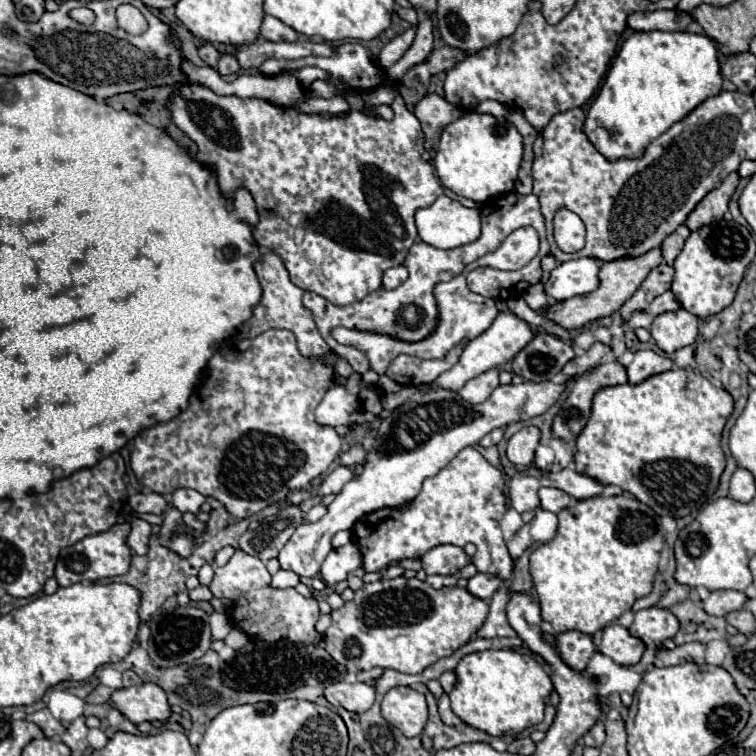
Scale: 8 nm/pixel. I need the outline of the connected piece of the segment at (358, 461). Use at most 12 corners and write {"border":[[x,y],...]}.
{"border":[[361,445],[341,455],[341,463],[361,473],[365,451]]}

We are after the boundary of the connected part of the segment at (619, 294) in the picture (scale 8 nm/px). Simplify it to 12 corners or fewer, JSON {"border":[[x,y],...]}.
{"border":[[661,249],[601,263],[599,287],[547,307],[563,329],[611,317],[649,271]]}

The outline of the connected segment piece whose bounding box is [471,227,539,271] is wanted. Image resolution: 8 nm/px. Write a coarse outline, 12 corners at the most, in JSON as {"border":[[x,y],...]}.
{"border":[[533,227],[509,233],[497,251],[471,263],[521,269],[539,253]]}

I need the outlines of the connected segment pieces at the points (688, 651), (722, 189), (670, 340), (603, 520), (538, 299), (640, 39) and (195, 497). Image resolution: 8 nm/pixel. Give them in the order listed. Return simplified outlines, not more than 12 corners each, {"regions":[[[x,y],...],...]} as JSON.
{"regions":[[[703,643],[659,649],[663,665],[705,663]],[[727,175],[689,213],[685,225],[697,231],[727,213],[739,175]],[[661,313],[651,335],[667,355],[695,343],[697,317]],[[629,493],[563,509],[529,557],[543,621],[595,635],[653,589]],[[541,283],[527,287],[527,305],[547,305]],[[629,35],[583,133],[609,161],[721,93],[715,41]],[[179,487],[171,501],[181,513],[197,513],[205,501],[201,493]]]}

